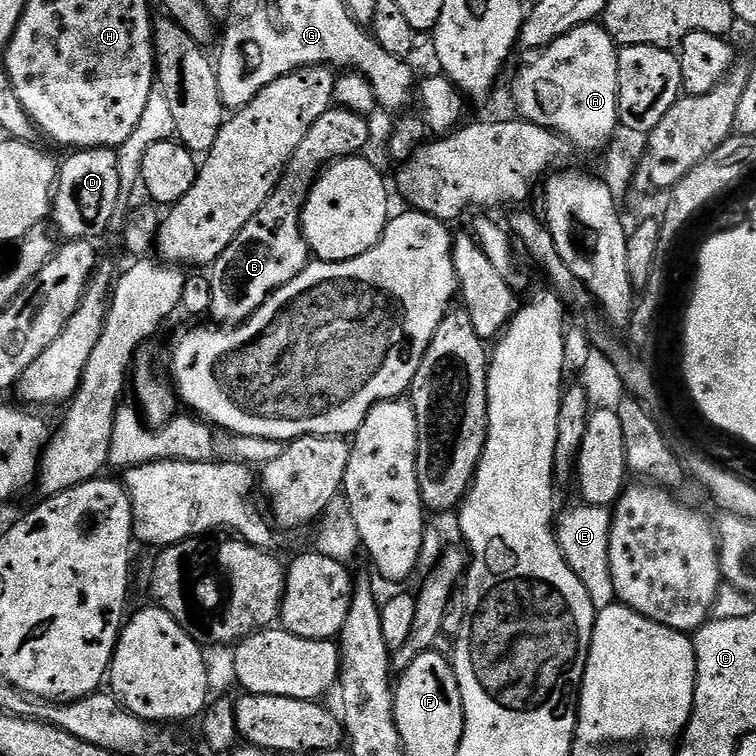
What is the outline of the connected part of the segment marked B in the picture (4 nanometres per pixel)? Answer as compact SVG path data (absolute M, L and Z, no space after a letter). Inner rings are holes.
M331 107L306 130L306 138L288 159L284 177L266 198L266 206L238 230L234 242L210 266L211 319L220 326L243 324L262 306L268 295L295 278L310 262L310 249L300 225L300 211L320 173L334 160L360 156L372 136L369 117L345 108Z

